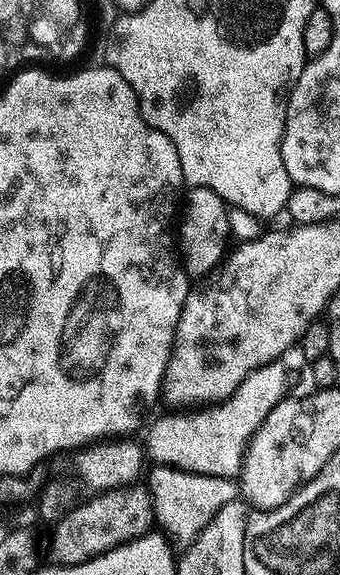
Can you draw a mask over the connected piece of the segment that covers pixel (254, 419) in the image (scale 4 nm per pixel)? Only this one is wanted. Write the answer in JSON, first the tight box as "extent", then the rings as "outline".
{"extent":[145,360,288,478],"outline":[[[277,360],[257,367],[257,371],[249,374],[229,399],[196,408],[194,411],[179,411],[172,414],[173,417],[159,417],[151,426],[148,424],[147,445],[145,441],[146,456],[150,460],[152,457],[155,465],[171,465],[174,469],[184,469],[187,473],[234,478],[243,467],[243,452],[247,449],[247,442],[251,440],[257,427],[265,419],[265,415],[269,415],[269,411],[273,411],[273,407],[277,407],[277,403],[284,400],[288,392],[286,391],[287,369],[283,364],[282,360]]]}

